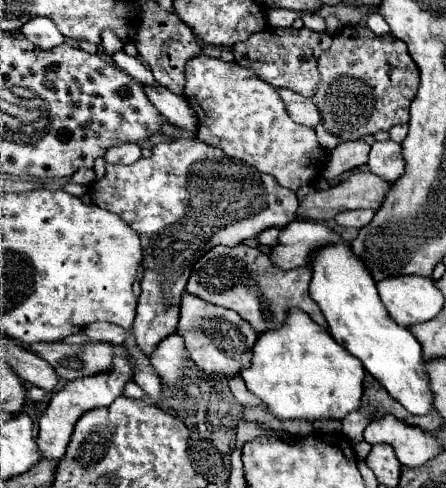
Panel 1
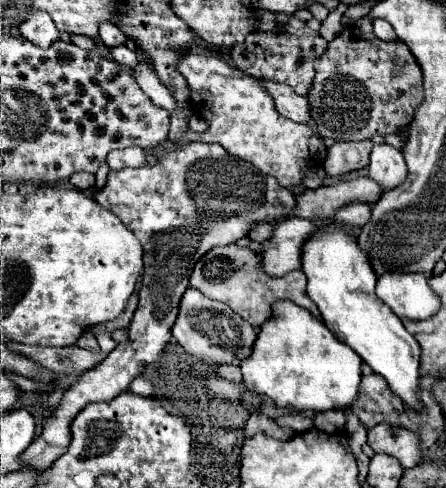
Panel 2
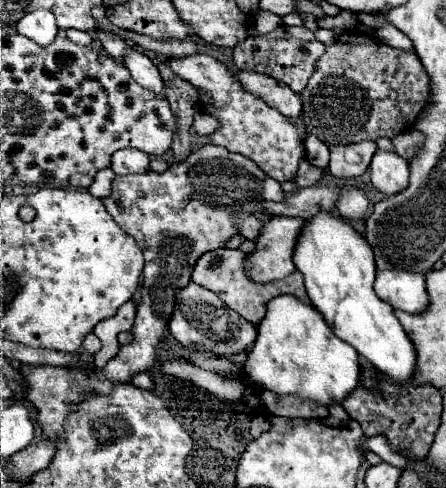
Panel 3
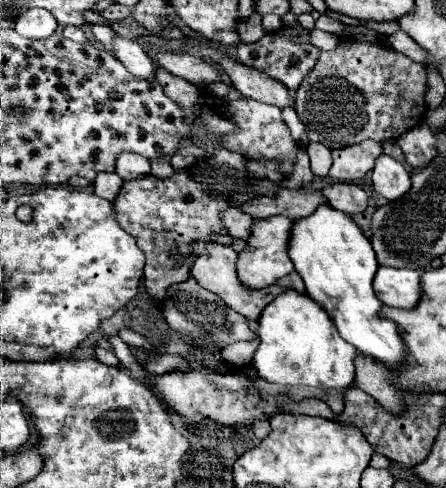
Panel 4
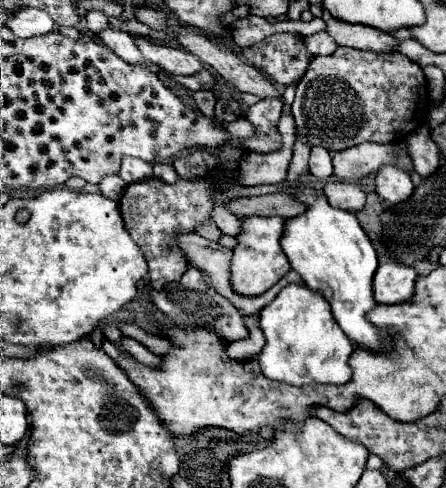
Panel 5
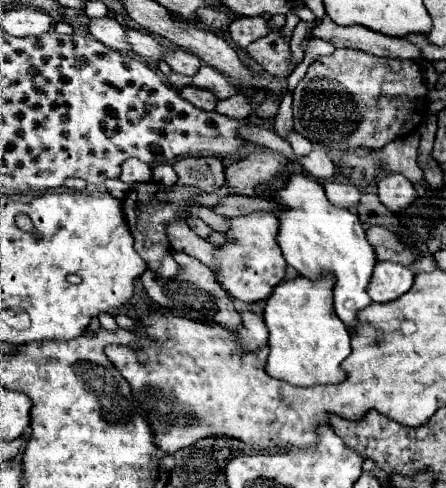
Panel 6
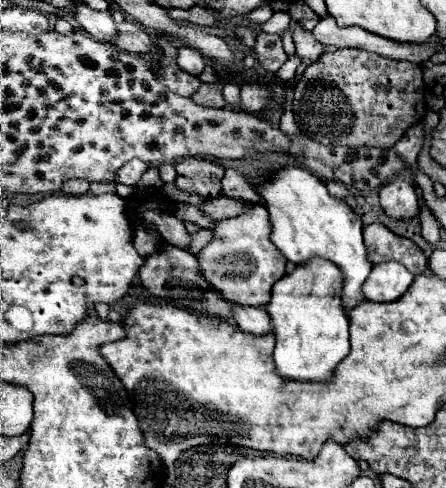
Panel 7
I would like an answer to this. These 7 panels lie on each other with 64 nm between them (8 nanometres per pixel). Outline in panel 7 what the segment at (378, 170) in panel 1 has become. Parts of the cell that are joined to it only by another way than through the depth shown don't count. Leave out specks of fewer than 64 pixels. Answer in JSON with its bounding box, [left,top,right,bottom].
[380,178,418,218]

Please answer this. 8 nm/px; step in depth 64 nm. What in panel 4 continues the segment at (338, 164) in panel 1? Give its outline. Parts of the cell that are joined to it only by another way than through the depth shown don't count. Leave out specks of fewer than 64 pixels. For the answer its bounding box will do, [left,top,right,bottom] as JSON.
[330,140,382,182]

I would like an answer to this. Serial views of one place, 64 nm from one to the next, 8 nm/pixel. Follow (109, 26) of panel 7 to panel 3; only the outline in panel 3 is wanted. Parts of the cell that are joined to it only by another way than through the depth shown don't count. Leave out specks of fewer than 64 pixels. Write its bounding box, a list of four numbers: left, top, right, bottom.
[124,48,166,100]

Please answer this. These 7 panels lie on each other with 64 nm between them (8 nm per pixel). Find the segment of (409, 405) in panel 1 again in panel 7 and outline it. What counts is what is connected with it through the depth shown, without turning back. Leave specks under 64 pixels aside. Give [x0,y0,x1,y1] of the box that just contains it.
[256,168,372,314]

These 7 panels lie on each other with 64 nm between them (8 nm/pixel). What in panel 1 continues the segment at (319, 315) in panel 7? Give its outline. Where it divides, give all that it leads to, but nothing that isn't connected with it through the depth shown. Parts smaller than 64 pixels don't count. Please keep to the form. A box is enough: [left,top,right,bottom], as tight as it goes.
[240,310,366,422]

